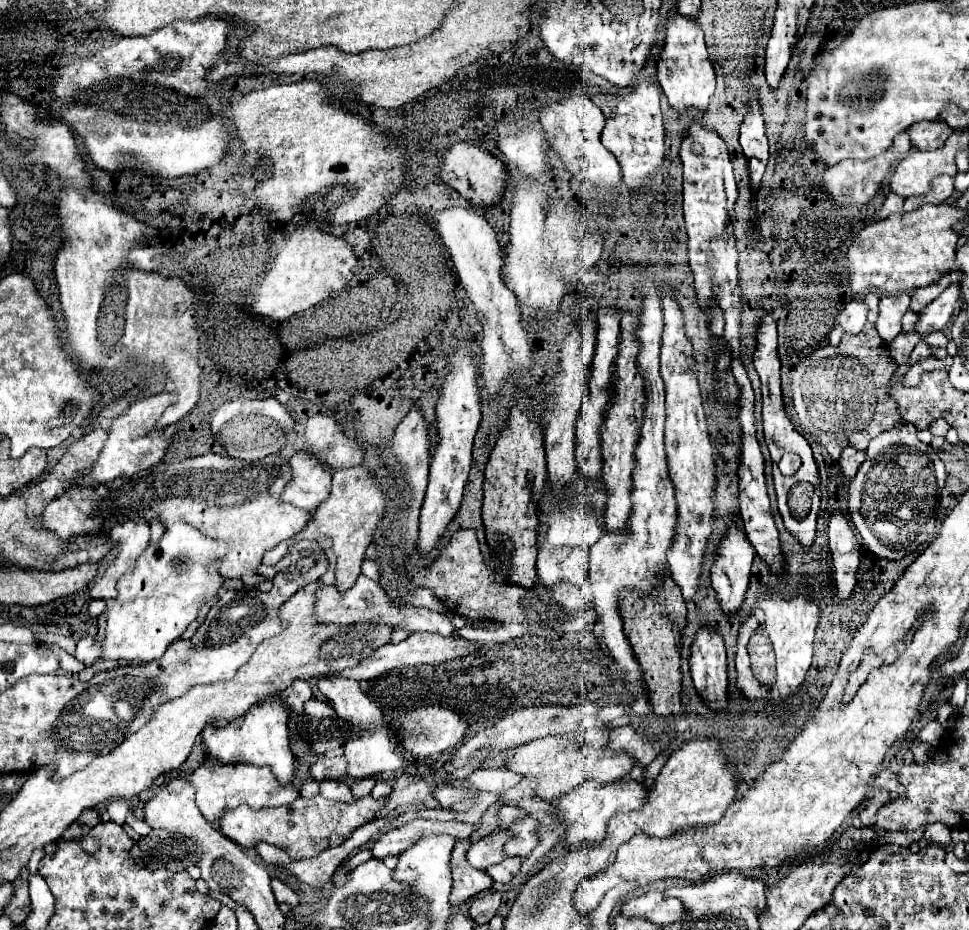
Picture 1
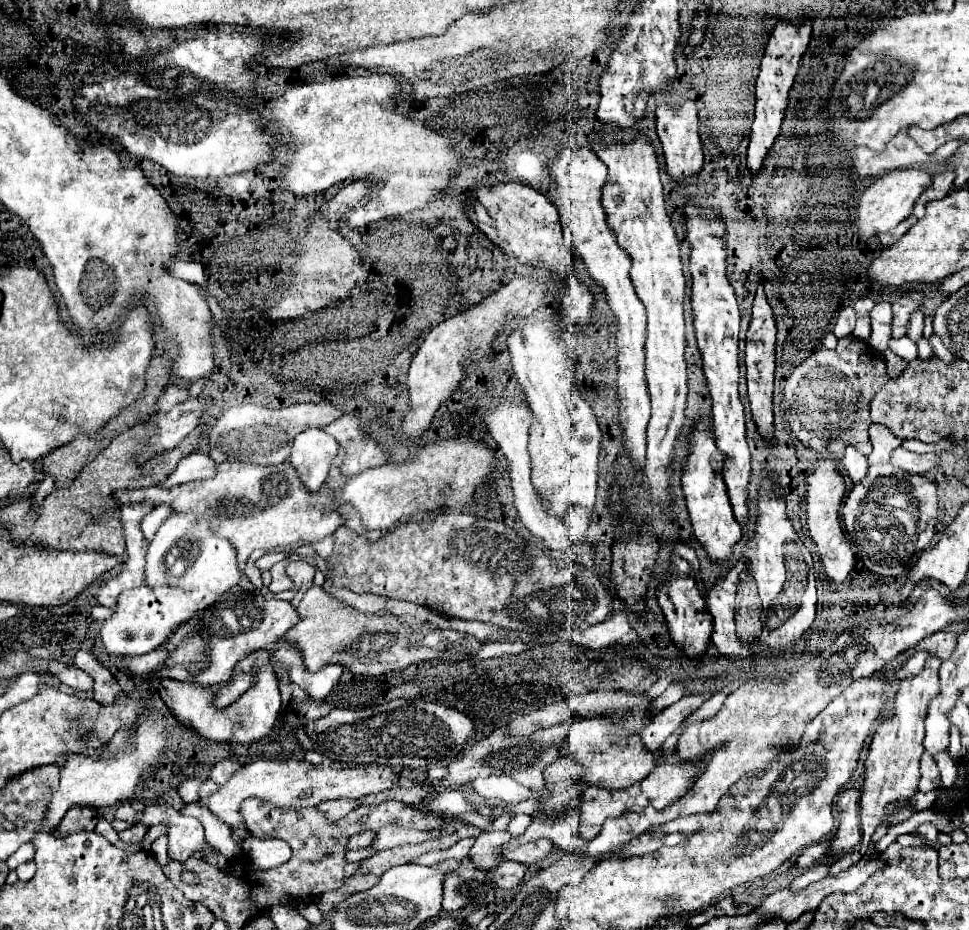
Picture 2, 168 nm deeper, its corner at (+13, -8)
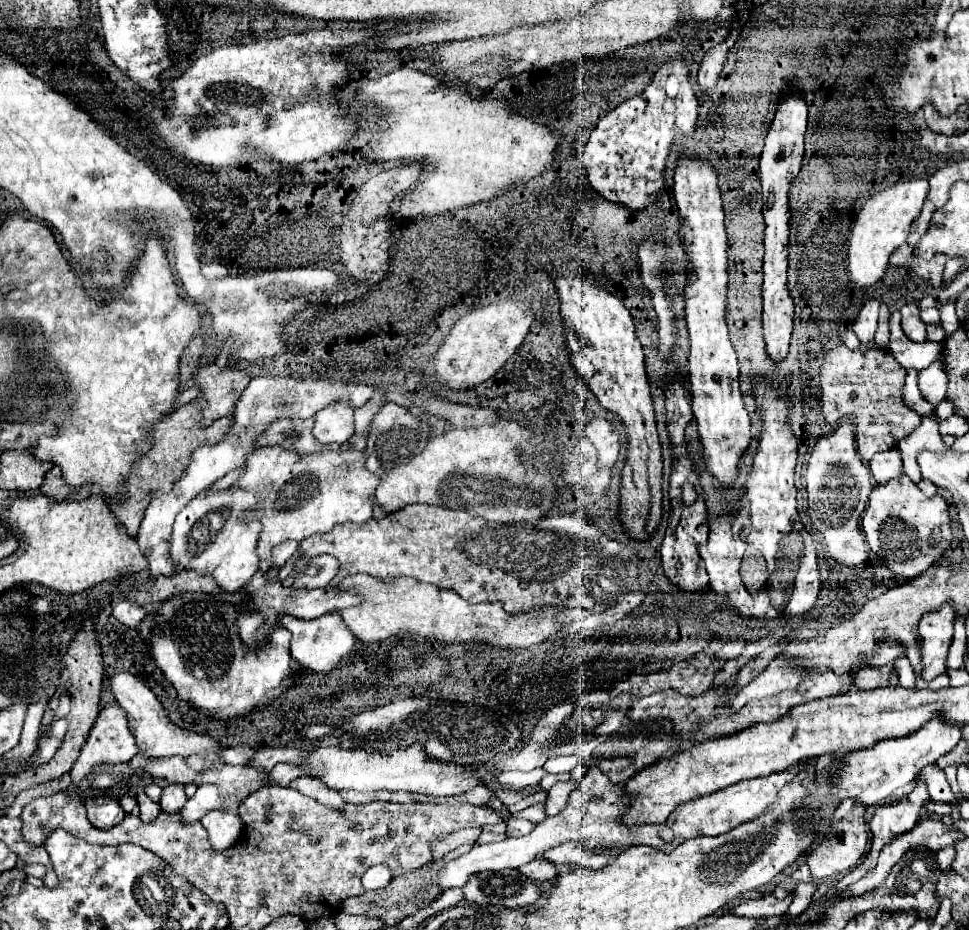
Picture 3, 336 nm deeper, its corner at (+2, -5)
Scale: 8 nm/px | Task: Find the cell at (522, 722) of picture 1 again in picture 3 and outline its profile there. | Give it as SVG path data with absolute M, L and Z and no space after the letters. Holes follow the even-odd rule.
M696 654L690 660L678 662L668 670L654 674L654 678L646 678L644 688L650 688L650 694L662 690L676 690L684 696L700 696L712 686L712 678L722 664L724 662L714 662L712 656Z

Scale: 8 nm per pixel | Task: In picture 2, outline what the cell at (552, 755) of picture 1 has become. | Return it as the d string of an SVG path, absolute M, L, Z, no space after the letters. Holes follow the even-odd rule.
M593 717L593 719L581 719L575 721L567 739L565 739L565 749L563 755L573 755L581 761L581 765L585 767L585 775L583 775L583 785L599 785L603 789L623 789L627 785L635 785L637 781L643 781L643 777L647 777L661 761L661 753L659 751L647 751L639 733L629 733L625 735L625 731L619 731L615 727L613 717Z

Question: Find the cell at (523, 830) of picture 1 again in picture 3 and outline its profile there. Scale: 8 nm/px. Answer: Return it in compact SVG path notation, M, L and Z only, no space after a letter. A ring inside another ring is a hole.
M564 842L560 846L554 846L546 850L542 858L554 864L580 864L580 866L592 866L592 862L604 862L604 856L596 856L580 842Z

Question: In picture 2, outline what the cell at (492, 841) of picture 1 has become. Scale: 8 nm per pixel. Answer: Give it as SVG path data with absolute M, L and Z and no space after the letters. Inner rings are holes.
M491 831L491 833L483 833L477 837L475 845L471 847L471 861L485 871L491 871L493 867L499 865L499 857L495 855L495 849L501 847L503 843L507 843L511 839L509 831Z

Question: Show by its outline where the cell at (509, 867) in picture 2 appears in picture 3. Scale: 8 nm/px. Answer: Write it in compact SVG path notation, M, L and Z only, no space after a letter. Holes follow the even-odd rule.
M536 858L536 860L520 866L518 870L520 870L520 874L524 874L526 878L530 878L534 882L546 882L556 876L556 866L546 862L544 858Z

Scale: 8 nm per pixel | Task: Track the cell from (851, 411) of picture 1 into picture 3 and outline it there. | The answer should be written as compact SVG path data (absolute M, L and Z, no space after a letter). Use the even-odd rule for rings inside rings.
M878 346L856 348L851 356L844 375L836 375L840 381L837 384L841 387L835 400L840 416L836 423L840 426L842 420L852 416L852 426L864 430L864 436L856 434L858 446L862 442L868 442L870 452L890 450L898 440L912 434L922 422L922 418L916 412L908 410L902 402L902 386L906 370L898 366L896 358L890 354L888 348Z

